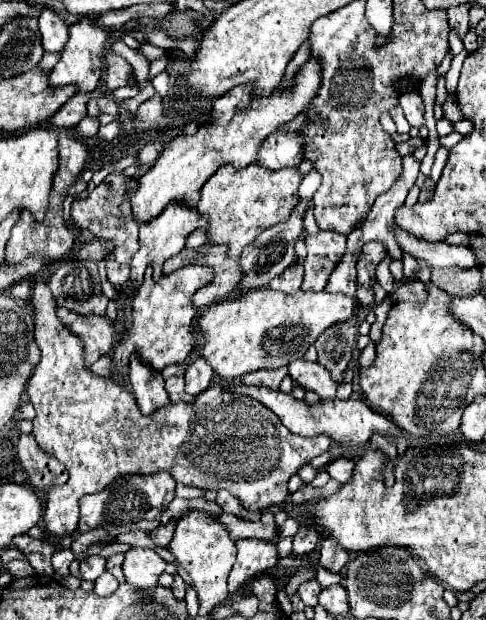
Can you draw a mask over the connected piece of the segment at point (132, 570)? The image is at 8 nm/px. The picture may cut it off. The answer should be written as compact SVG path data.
M132 547L124 553L124 579L134 587L152 587L158 583L160 573L164 571L166 561L152 549Z

